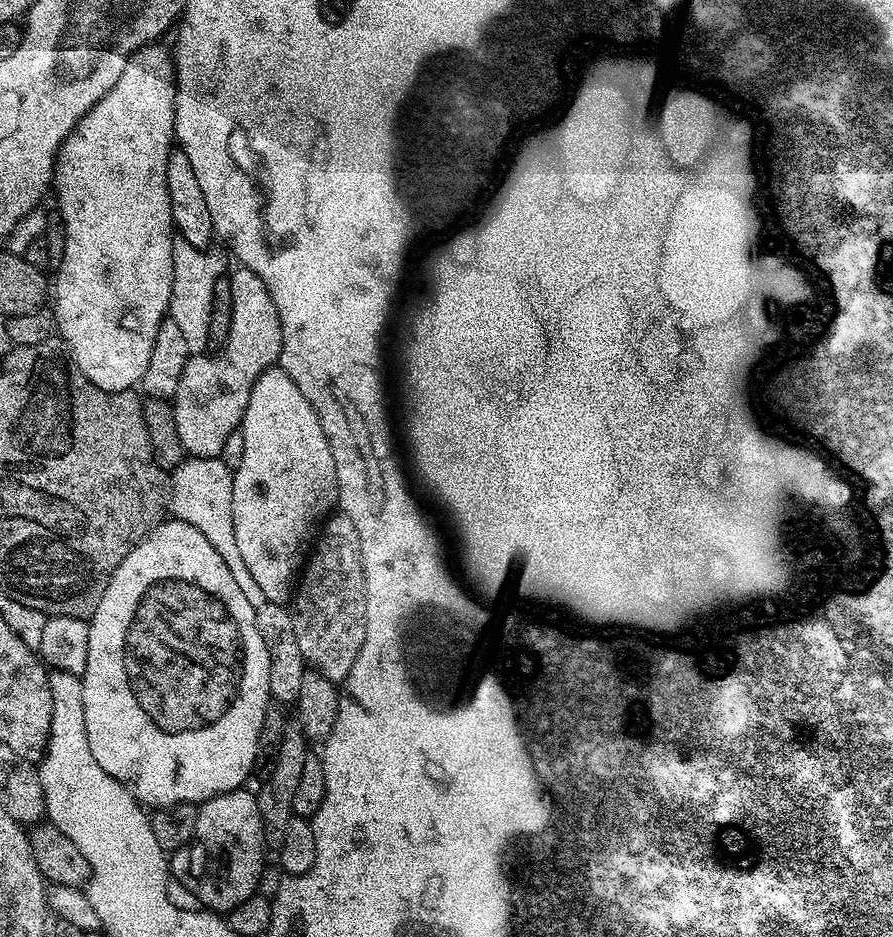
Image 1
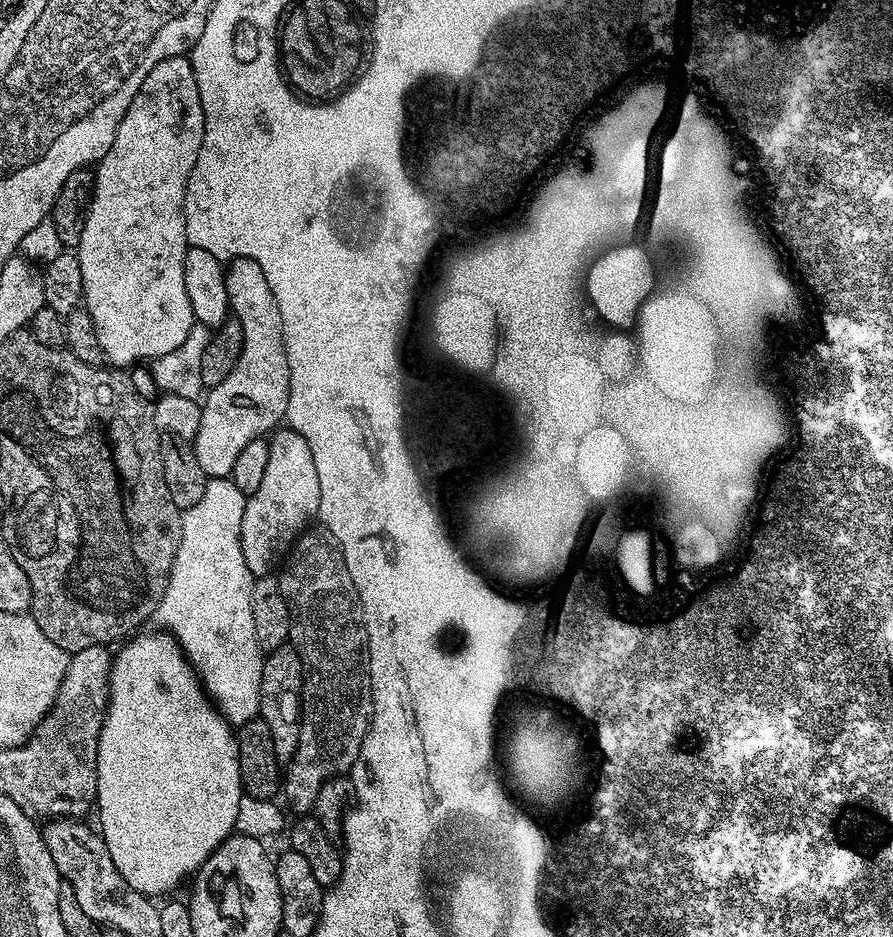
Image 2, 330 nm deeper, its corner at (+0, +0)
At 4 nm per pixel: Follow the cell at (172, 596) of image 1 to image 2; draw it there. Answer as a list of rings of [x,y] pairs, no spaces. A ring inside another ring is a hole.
[[[167,630],[145,631],[136,634],[123,645],[124,649],[115,653],[110,682],[108,683],[108,709],[104,712],[104,725],[102,734],[98,738],[98,786],[96,787],[95,807],[100,808],[100,825],[98,831],[104,837],[106,850],[110,850],[110,858],[114,858],[114,866],[118,866],[118,874],[134,886],[142,895],[149,898],[163,897],[172,894],[176,887],[187,881],[210,858],[210,854],[227,836],[233,835],[238,818],[238,810],[242,799],[240,786],[240,767],[238,766],[238,746],[236,745],[237,733],[233,725],[229,724],[204,690],[203,683],[196,675],[192,661],[184,655],[176,637]]]

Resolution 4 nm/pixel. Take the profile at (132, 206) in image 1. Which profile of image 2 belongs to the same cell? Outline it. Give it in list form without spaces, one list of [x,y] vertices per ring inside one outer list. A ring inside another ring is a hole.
[[[187,55],[171,56],[169,60],[158,62],[150,74],[146,74],[146,82],[142,82],[139,94],[130,102],[118,130],[114,134],[114,142],[110,150],[106,150],[100,163],[94,168],[92,185],[92,201],[88,207],[86,230],[82,230],[78,255],[82,266],[82,286],[84,287],[83,307],[88,309],[94,322],[94,330],[98,334],[98,342],[104,351],[105,361],[112,366],[128,366],[135,360],[151,362],[159,356],[170,354],[170,350],[178,350],[182,342],[190,334],[192,325],[192,307],[190,298],[186,298],[186,278],[184,277],[184,259],[189,250],[184,225],[184,195],[188,189],[188,179],[194,170],[194,162],[198,158],[198,150],[202,150],[202,134],[204,133],[204,115],[202,114],[202,98],[198,98],[198,82],[194,78],[191,59]]]

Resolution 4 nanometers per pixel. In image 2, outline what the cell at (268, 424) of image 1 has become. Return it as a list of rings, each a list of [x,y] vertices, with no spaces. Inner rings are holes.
[[[284,426],[271,433],[268,449],[270,459],[266,461],[262,486],[245,499],[242,514],[242,558],[246,558],[246,566],[253,577],[273,575],[281,567],[292,545],[309,527],[308,519],[311,516],[313,519],[320,510],[318,470],[314,470],[314,454],[310,454],[306,438]]]

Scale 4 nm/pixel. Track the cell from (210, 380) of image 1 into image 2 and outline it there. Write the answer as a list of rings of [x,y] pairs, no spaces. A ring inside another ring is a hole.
[[[250,258],[229,260],[224,277],[230,312],[242,322],[244,341],[234,370],[230,370],[218,386],[207,389],[202,400],[202,418],[192,449],[209,478],[231,477],[234,461],[243,448],[249,442],[267,437],[287,417],[290,394],[290,366],[286,362],[282,314],[278,314],[278,302],[274,302],[274,290],[270,290],[262,266]]]

